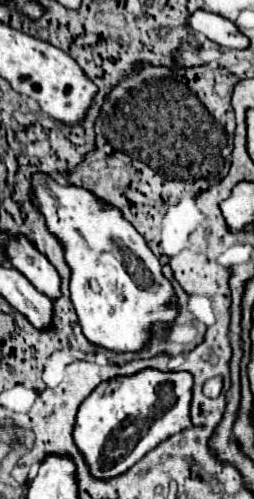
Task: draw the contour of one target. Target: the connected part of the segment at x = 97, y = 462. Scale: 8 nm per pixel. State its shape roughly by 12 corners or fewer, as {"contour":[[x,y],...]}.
{"contour":[[144,369],[98,385],[74,445],[120,477],[190,427],[192,375]]}

